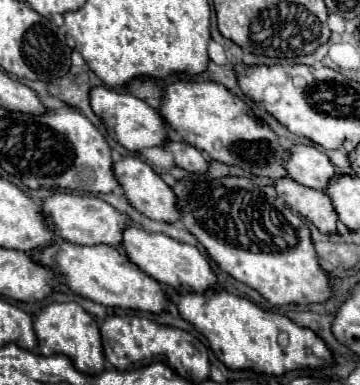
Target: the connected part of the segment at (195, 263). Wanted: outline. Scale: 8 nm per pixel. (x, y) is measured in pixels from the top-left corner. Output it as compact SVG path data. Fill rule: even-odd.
M129 226L123 232L121 248L145 274L153 276L163 286L173 286L177 292L207 292L217 284L217 274L213 272L209 260L197 250L197 246L177 242L165 234L149 234L139 226Z

